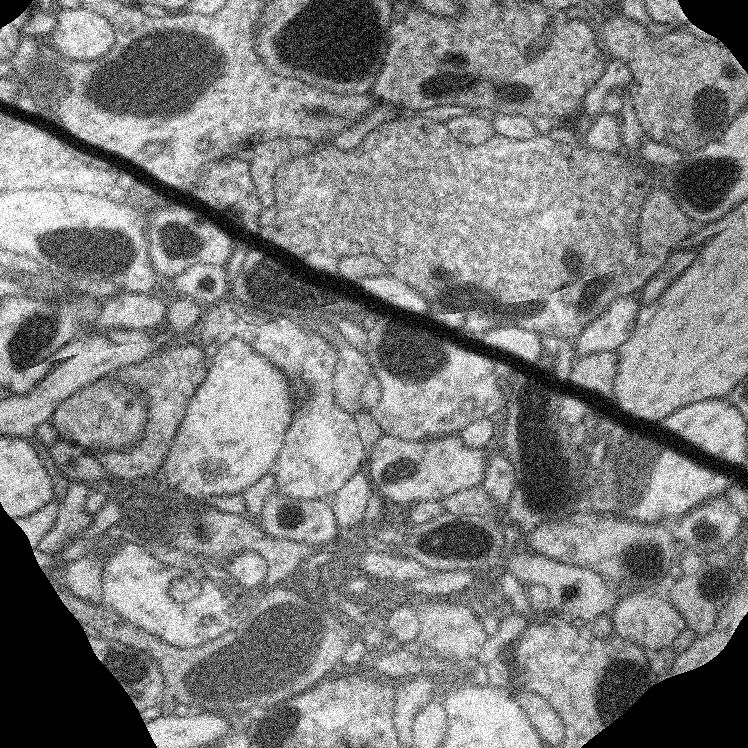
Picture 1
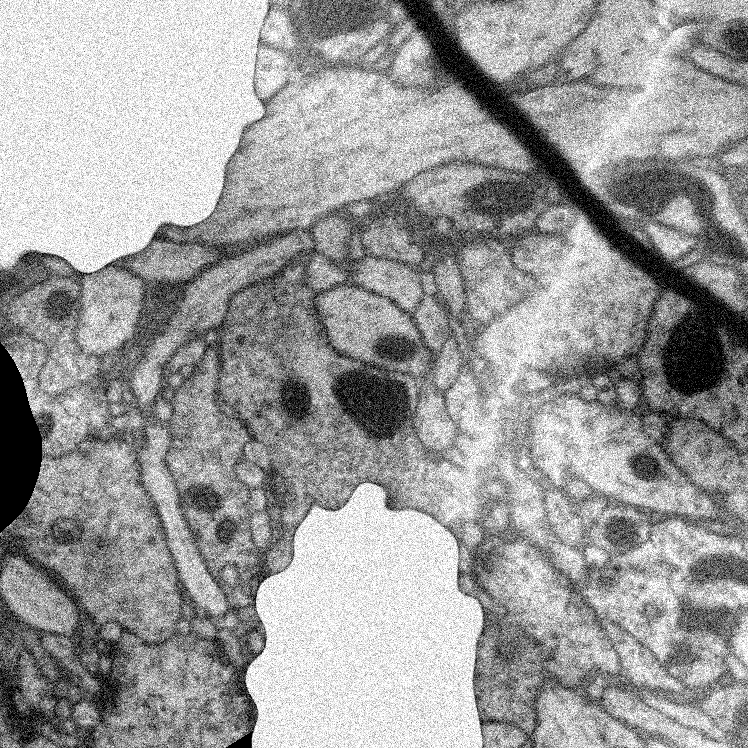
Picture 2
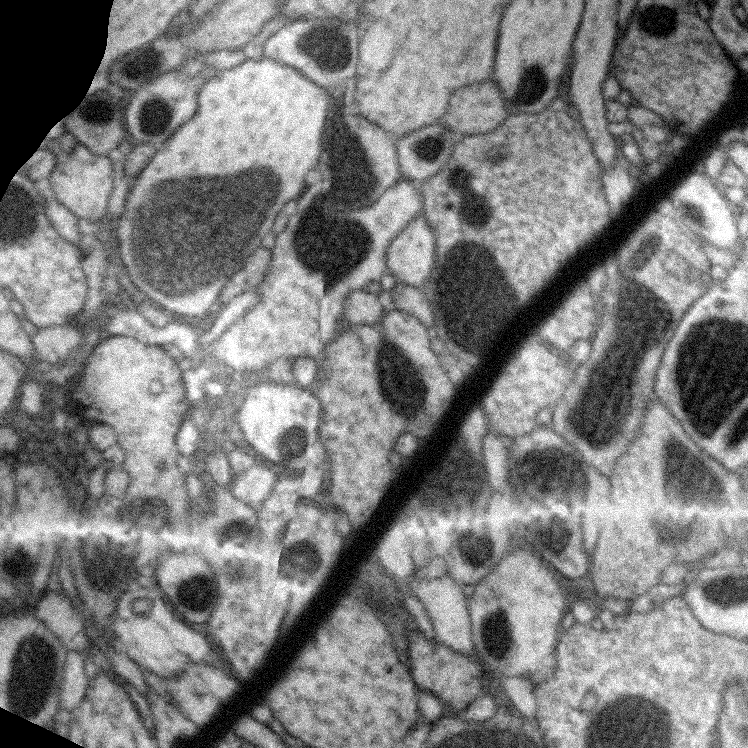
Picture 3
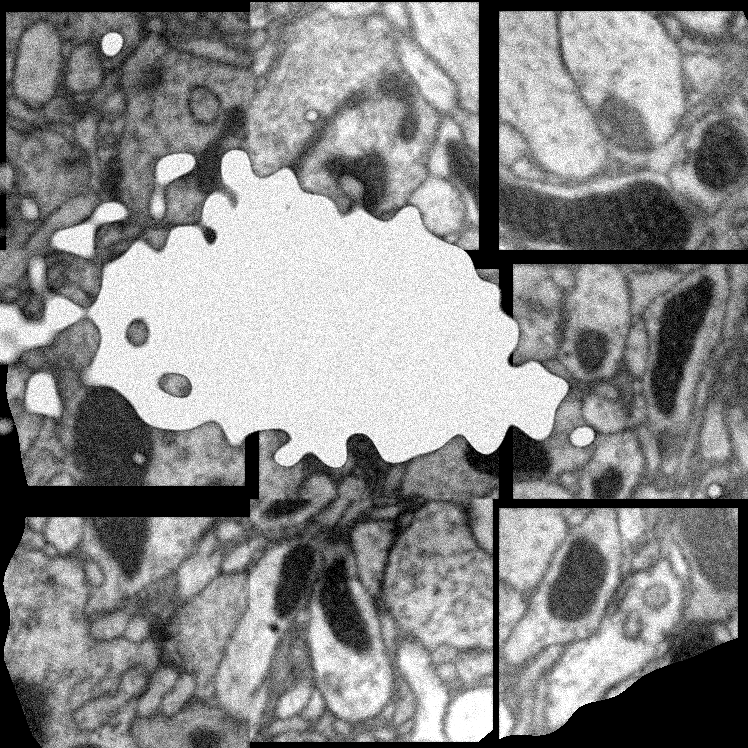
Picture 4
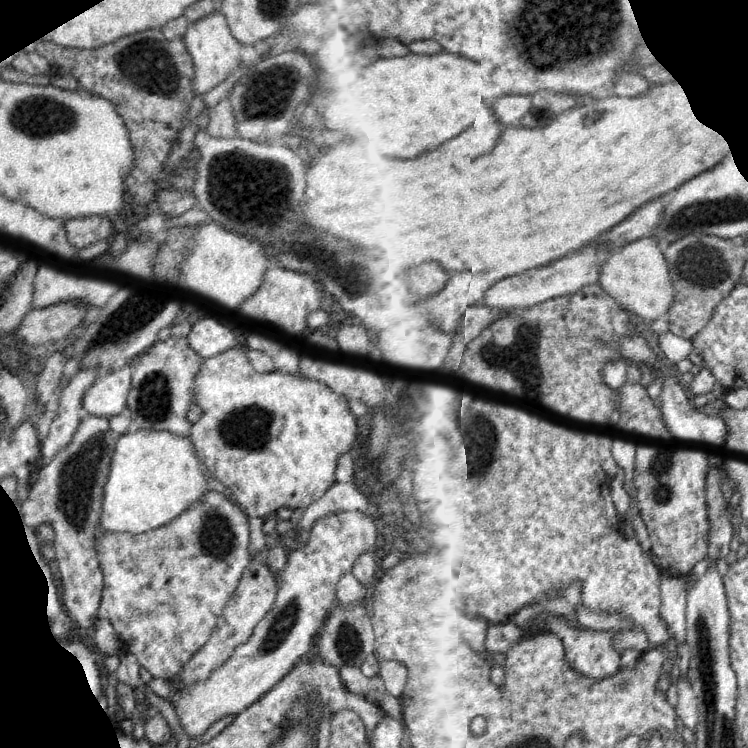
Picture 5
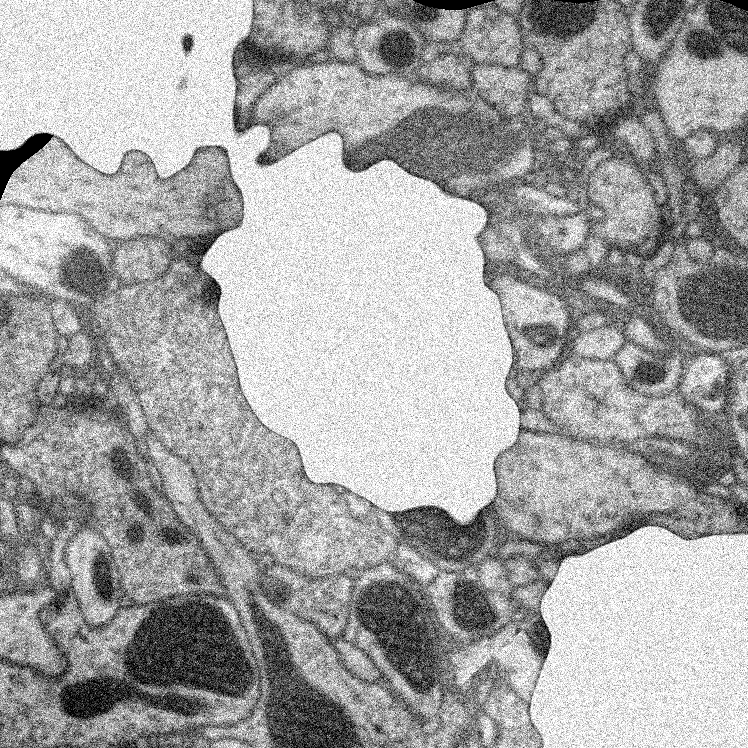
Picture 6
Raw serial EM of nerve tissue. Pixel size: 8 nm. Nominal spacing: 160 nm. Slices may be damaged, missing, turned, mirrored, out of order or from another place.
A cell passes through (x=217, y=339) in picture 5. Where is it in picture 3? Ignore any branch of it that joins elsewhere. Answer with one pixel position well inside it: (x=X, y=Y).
(x=253, y=488)

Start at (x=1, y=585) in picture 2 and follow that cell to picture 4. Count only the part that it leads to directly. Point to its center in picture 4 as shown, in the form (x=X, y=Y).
(x=39, y=64)

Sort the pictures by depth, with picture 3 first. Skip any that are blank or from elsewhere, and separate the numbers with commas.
3, 6, 1, 4, 5, 2

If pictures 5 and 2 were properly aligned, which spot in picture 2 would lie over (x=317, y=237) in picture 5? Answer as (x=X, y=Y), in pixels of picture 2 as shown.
(x=422, y=147)

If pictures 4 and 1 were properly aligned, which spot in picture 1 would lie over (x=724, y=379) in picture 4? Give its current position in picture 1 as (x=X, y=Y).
(x=420, y=600)

